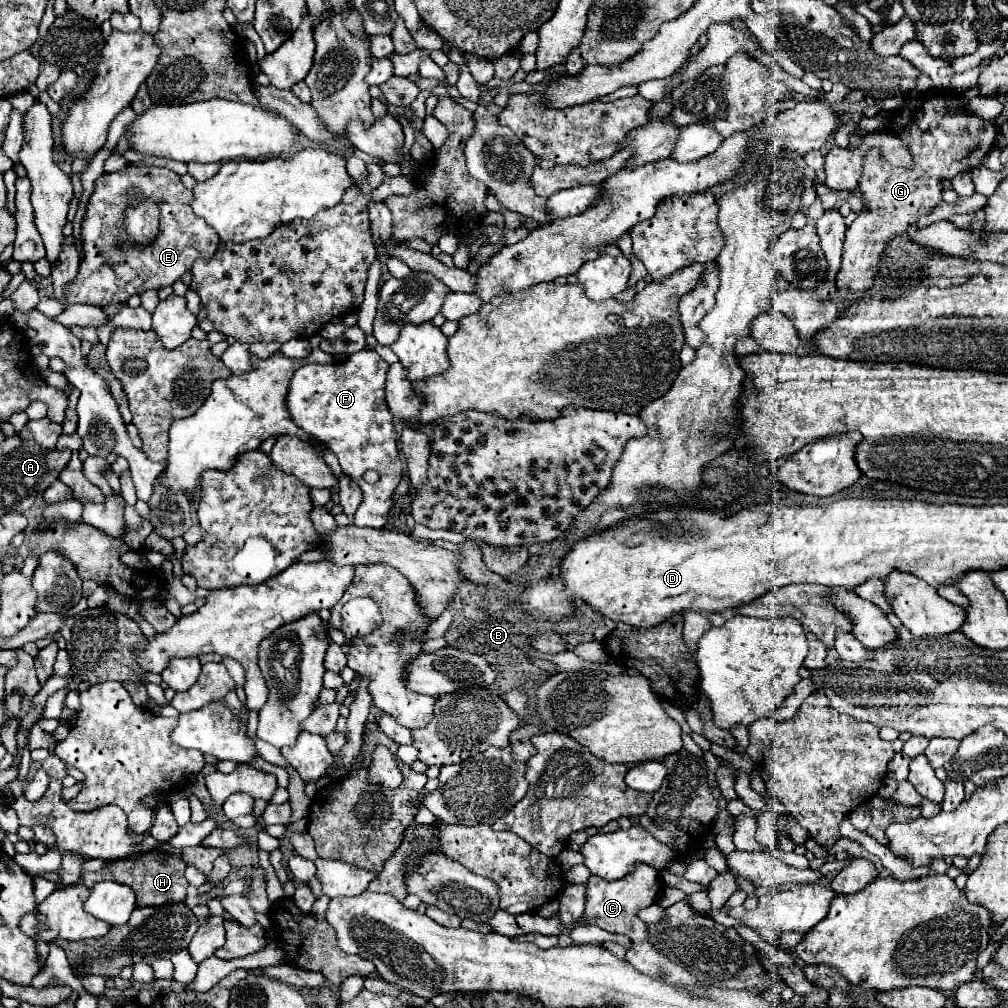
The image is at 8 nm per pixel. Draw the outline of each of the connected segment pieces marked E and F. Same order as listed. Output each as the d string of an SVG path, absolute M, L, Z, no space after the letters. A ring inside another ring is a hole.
M123 167L115 173L103 173L95 181L95 191L89 199L83 219L81 239L85 245L85 259L79 275L67 287L69 303L87 303L107 307L111 303L125 303L131 295L141 295L147 289L173 285L185 271L191 269L195 259L209 259L219 243L219 237L207 223L191 211L189 203L193 191L185 189L179 175L167 167ZM151 197L161 209L159 235L147 247L131 247L123 241L121 213L127 205Z
M373 349L353 353L343 363L305 363L293 373L285 399L293 423L333 451L345 475L361 487L363 501L353 519L357 527L379 529L387 523L391 493L403 476L397 443L399 434L393 427L393 415L385 403L387 371L389 365ZM369 469L379 473L379 481L375 485L363 481L363 473Z

